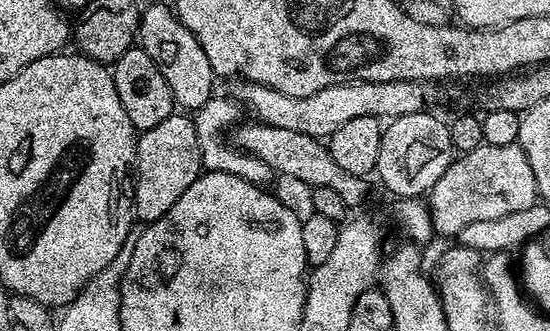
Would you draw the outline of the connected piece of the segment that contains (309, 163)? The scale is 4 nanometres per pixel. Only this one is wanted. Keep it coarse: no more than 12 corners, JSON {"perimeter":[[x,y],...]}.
{"perimeter":[[250,121],[233,148],[274,174],[331,187],[346,207],[369,181],[343,171],[318,138]]}

